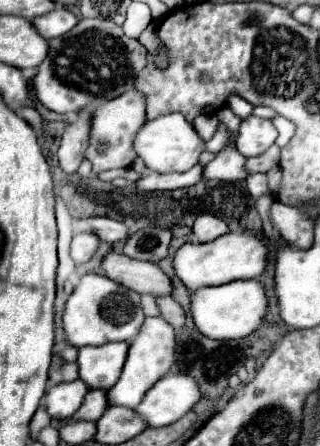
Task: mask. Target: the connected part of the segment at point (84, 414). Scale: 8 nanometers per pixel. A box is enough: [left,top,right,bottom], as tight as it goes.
[67,390,109,422]

